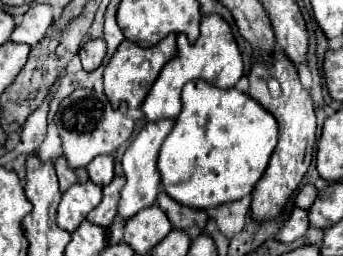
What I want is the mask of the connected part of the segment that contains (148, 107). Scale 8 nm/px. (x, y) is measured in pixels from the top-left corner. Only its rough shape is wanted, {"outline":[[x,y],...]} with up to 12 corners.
{"outline":[[201,18],[201,36],[177,36],[141,110],[175,120],[181,88],[205,80],[233,88],[243,60],[229,24]]}

